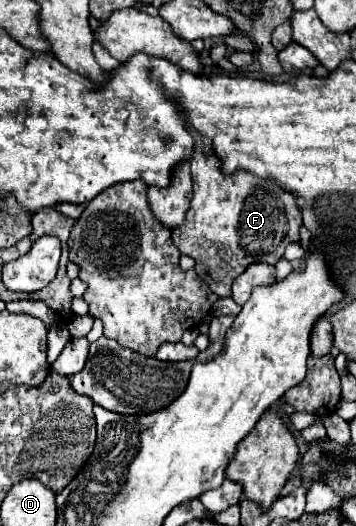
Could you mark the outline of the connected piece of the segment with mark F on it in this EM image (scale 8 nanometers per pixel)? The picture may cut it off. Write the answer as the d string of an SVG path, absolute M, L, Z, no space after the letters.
M196 137L196 149L190 161L194 197L184 225L172 231L172 241L182 255L196 261L194 269L198 277L202 277L216 295L228 297L232 279L244 273L248 265L276 265L290 243L300 243L302 215L296 209L294 197L270 181L260 181L260 177L252 177L252 173L224 177L220 173L220 161L212 157L204 137Z

